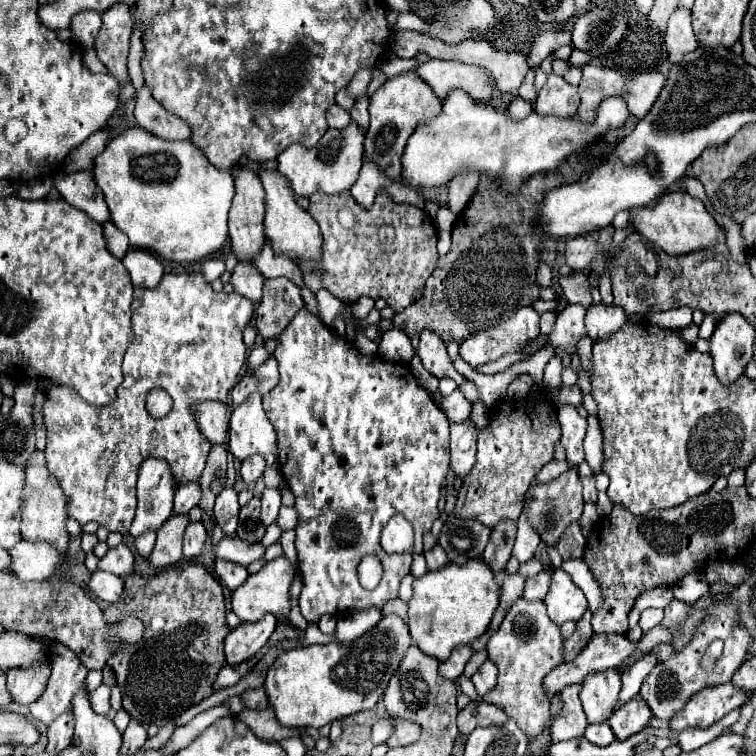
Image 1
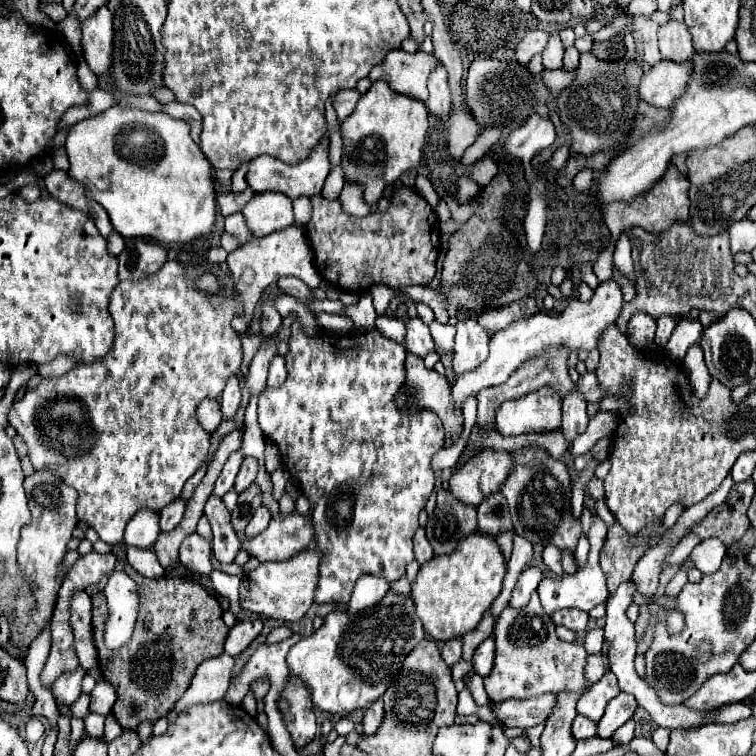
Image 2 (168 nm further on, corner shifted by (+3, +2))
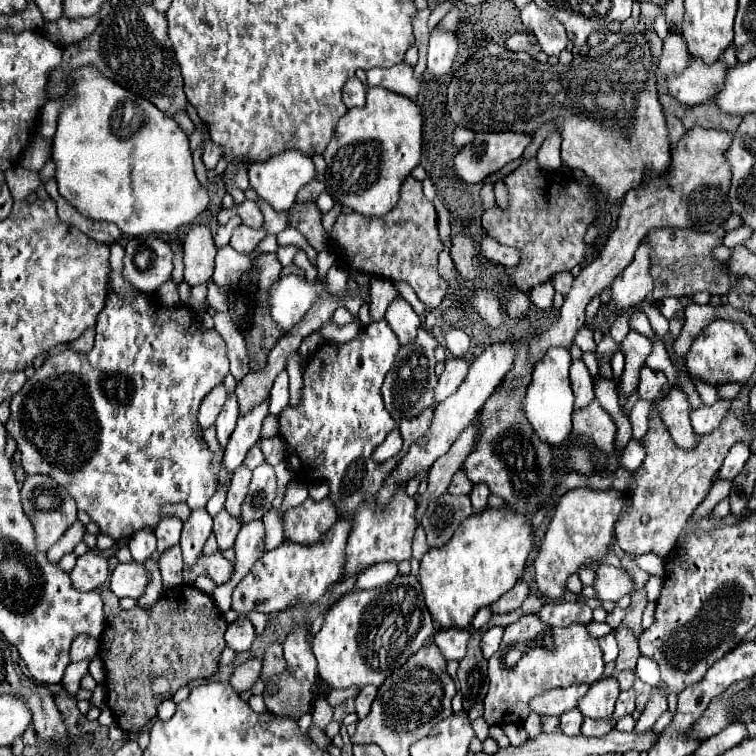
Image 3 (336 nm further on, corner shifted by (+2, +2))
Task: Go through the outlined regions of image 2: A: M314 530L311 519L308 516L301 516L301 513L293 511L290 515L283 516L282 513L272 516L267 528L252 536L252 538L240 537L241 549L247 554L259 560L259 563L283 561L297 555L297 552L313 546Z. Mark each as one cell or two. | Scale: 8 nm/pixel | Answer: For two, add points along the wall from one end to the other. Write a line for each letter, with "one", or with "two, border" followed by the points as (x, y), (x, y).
A: one

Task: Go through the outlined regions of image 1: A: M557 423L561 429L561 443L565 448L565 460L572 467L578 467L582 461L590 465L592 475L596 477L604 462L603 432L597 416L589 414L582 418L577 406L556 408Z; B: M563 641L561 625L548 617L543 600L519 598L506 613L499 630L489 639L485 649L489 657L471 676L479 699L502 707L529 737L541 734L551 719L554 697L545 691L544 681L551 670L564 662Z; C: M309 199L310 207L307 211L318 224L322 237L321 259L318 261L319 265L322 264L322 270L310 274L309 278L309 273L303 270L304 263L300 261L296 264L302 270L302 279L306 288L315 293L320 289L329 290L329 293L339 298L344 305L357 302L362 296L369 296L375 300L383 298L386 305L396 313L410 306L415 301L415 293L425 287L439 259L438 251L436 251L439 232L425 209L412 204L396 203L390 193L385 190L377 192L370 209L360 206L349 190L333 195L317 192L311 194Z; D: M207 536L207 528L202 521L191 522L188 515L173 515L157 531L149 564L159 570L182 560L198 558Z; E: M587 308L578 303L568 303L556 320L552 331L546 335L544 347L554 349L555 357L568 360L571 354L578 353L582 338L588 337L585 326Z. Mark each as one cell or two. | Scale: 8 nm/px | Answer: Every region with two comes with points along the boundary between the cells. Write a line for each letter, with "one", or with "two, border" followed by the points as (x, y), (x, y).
A: two, border (587, 419), (586, 433), (582, 443), (585, 460)
B: two, border (488, 657), (495, 663), (497, 674), (494, 687), (483, 698)
C: one
D: two, border (190, 522), (187, 524), (182, 537), (182, 556), (184, 559)
E: one

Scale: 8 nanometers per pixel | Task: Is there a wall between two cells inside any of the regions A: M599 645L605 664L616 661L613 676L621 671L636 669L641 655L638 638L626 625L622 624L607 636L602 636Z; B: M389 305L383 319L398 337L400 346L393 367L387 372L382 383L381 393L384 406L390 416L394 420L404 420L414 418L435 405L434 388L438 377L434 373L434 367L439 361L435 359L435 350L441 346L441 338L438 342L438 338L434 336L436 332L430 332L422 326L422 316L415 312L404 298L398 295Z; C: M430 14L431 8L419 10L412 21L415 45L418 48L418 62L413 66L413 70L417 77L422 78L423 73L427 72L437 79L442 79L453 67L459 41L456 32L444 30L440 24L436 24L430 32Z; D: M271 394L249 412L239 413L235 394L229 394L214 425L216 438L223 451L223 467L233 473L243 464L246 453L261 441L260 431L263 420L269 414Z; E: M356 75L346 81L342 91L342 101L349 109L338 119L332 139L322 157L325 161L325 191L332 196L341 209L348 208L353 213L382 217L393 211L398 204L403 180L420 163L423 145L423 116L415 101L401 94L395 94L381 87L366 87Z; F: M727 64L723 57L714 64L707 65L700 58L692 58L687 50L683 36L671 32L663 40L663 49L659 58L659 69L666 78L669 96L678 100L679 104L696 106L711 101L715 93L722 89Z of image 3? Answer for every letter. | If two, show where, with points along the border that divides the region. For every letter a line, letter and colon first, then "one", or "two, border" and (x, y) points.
A: two, border (615, 631), (614, 636), (618, 651), (615, 657), (616, 660)
B: two, border (421, 326), (416, 330), (413, 339), (400, 345)
C: two, border (430, 32), (426, 51), (426, 71)
D: two, border (239, 413), (225, 445), (225, 451)
E: two, border (367, 87), (365, 103), (349, 109)
F: two, border (692, 58), (679, 73), (670, 74), (666, 78)

